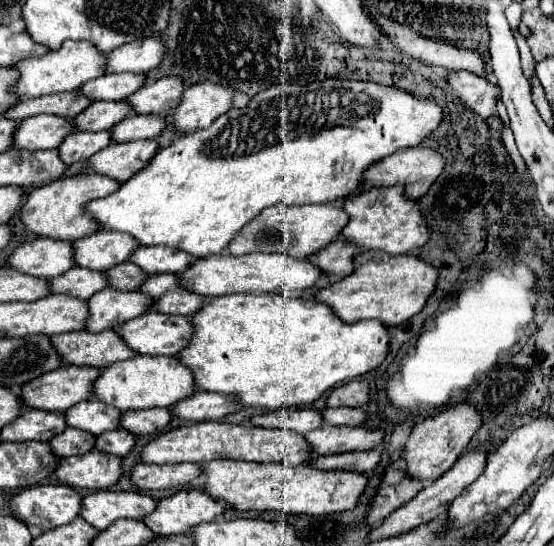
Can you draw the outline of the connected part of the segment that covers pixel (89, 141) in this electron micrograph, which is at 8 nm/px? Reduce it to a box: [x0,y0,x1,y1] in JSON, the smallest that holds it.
[58,131,110,165]

